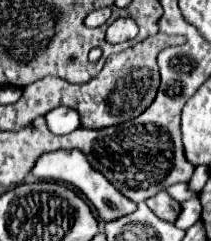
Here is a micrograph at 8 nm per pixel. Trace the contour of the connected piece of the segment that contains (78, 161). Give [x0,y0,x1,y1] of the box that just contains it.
[31,150,137,222]

